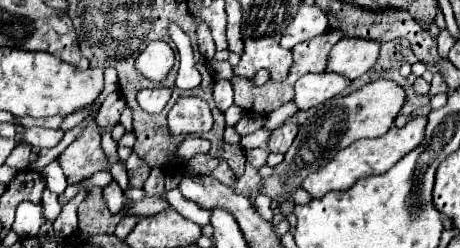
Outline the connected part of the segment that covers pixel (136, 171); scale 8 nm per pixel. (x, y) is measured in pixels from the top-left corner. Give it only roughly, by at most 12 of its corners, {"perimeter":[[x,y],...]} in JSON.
{"perimeter":[[132,152],[126,160],[131,186],[142,188],[151,167]]}

